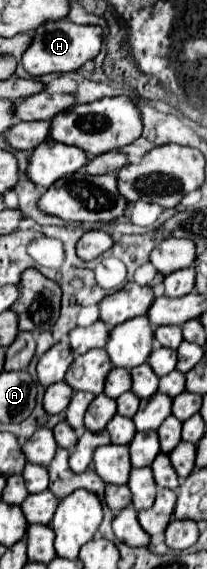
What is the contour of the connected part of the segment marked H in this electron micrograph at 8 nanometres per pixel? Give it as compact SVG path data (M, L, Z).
M69 19L47 21L29 33L31 43L23 51L21 65L31 73L31 77L41 77L47 73L69 73L83 67L85 61L93 59L103 43L103 29L97 25L77 25Z

